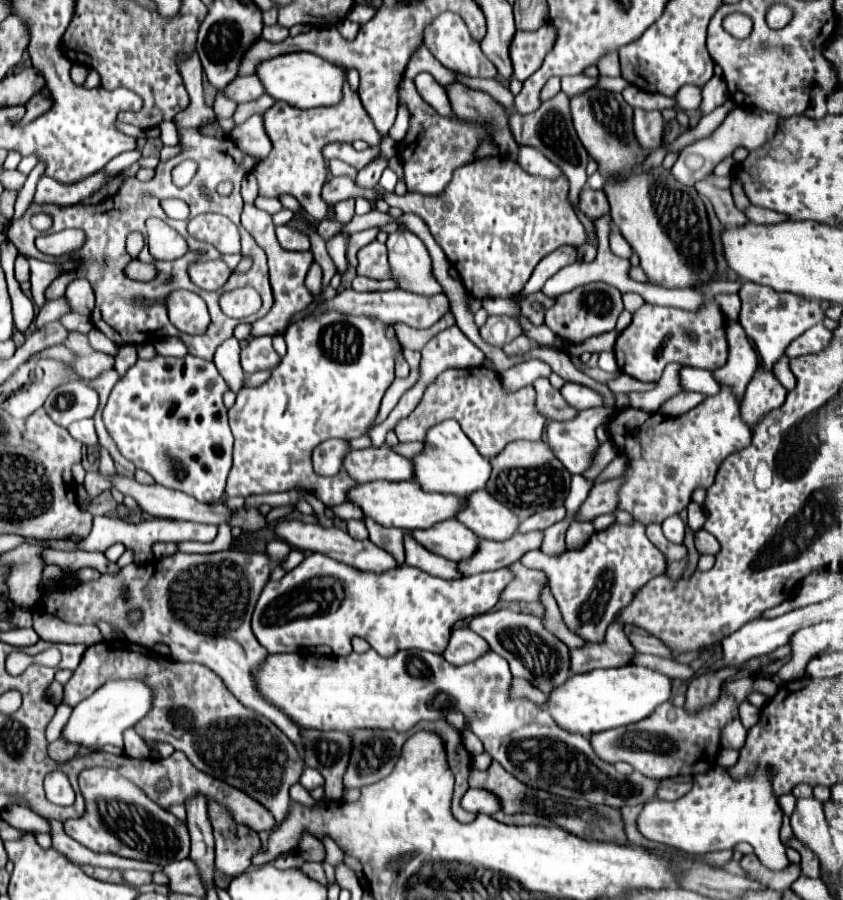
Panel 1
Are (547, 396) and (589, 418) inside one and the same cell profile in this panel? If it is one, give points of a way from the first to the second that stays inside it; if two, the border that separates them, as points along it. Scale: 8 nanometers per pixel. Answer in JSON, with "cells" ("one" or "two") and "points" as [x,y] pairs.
{"cells":"two","points":[[550,420],[567,421],[568,419],[573,419],[577,415],[577,411]]}

